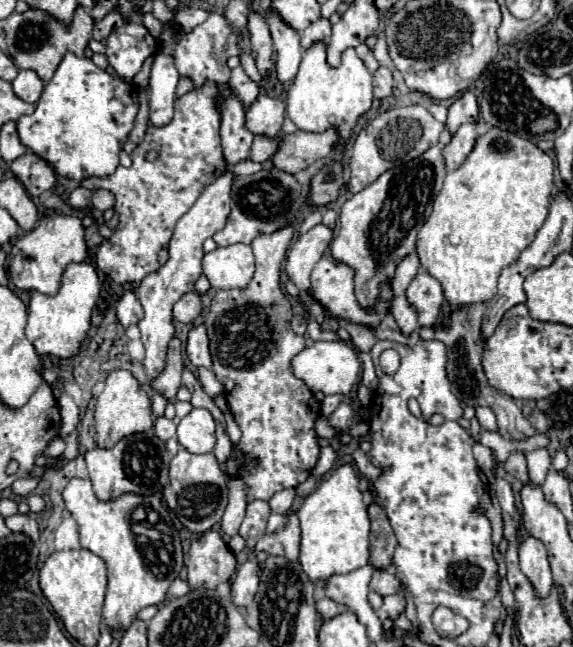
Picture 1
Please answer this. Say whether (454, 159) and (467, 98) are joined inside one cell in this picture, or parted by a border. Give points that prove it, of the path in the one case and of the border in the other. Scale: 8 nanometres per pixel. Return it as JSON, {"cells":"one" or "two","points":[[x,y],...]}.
{"cells":"two","points":[[451,136],[456,135],[457,129],[460,128],[462,124],[478,122]]}

